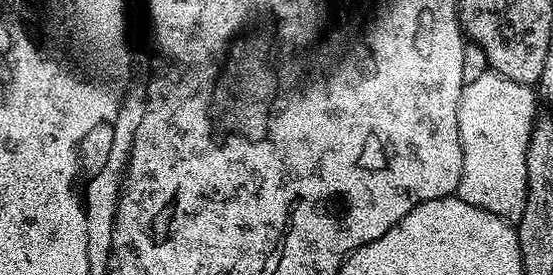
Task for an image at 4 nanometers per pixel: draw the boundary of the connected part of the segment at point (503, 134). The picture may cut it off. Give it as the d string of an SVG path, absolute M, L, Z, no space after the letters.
M491 69L476 81L463 86L462 103L458 109L458 127L464 168L462 182L456 191L457 197L476 208L484 208L484 212L492 212L507 220L517 220L522 215L526 203L526 153L536 121L534 102L536 103L536 94L531 87L508 80Z

